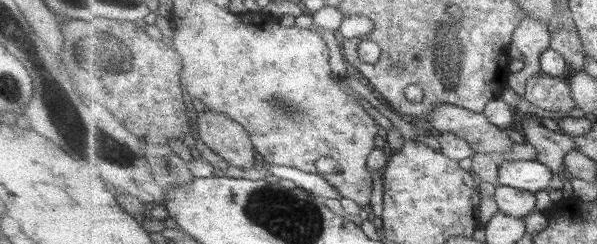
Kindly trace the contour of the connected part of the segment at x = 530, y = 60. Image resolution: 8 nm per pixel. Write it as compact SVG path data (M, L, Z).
M528 16L513 33L511 46L525 57L524 67L509 76L509 85L519 97L526 97L527 82L531 77L543 75L541 54L545 49L551 48L549 26L543 20L531 19Z

